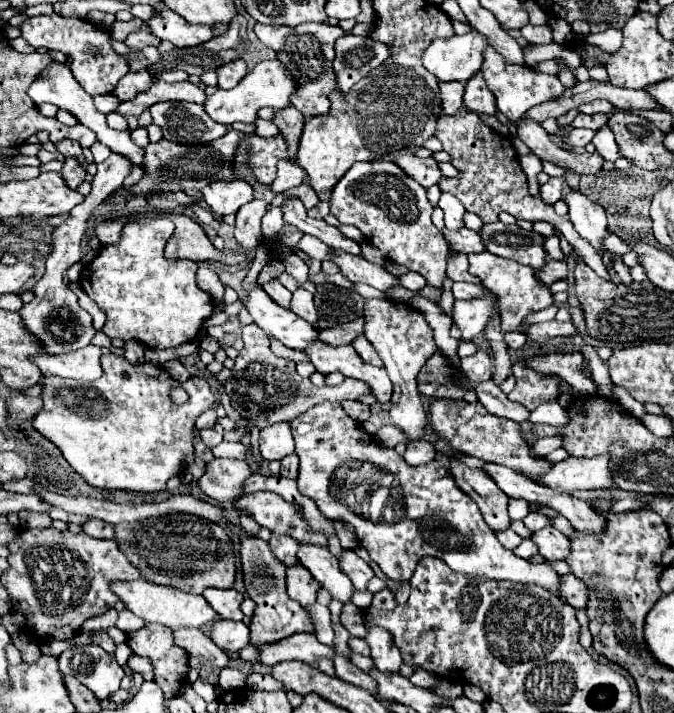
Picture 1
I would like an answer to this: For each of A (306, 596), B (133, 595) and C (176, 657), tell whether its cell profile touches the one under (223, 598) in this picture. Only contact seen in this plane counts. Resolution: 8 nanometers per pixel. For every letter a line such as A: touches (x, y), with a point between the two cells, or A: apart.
A: apart
B: touches (211, 606)
C: apart

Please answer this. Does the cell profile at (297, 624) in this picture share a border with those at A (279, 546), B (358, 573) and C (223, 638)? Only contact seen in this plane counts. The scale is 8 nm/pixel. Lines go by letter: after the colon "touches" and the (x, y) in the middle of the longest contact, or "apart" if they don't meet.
A: touches (274, 556)
B: apart
C: touches (249, 634)

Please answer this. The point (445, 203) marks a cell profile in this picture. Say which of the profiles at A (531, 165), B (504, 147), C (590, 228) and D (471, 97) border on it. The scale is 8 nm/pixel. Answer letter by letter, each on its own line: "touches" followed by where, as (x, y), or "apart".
A: apart
B: touches (456, 198)
C: apart
D: apart

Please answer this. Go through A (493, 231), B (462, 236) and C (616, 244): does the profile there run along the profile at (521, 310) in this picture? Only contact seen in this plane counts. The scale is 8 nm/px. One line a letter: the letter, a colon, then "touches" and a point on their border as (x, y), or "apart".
A: touches (511, 259)
B: touches (477, 253)
C: apart

